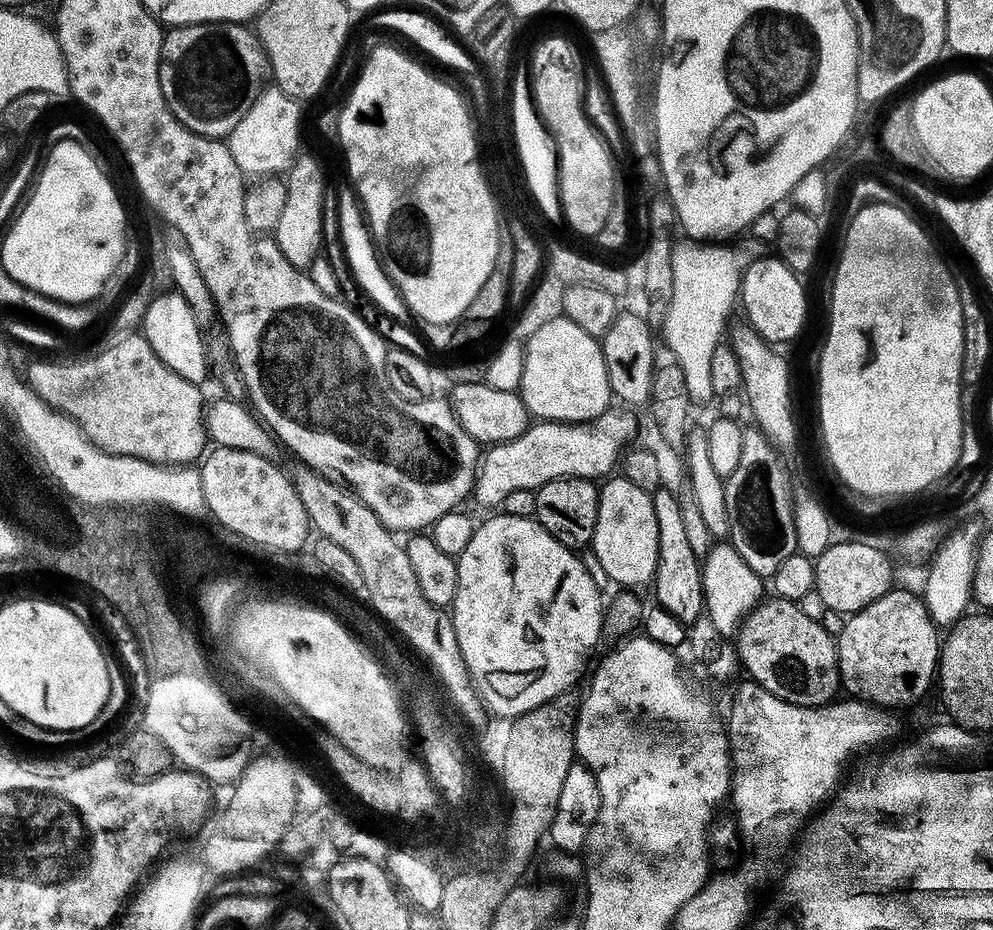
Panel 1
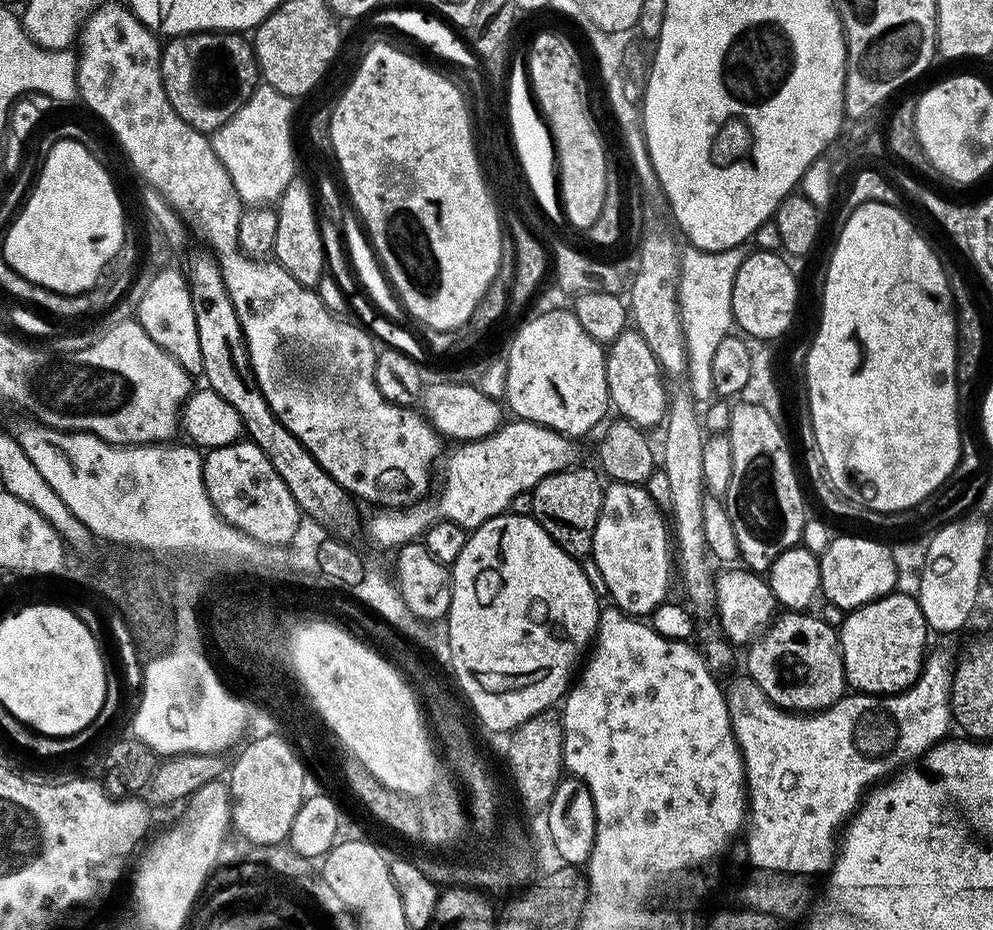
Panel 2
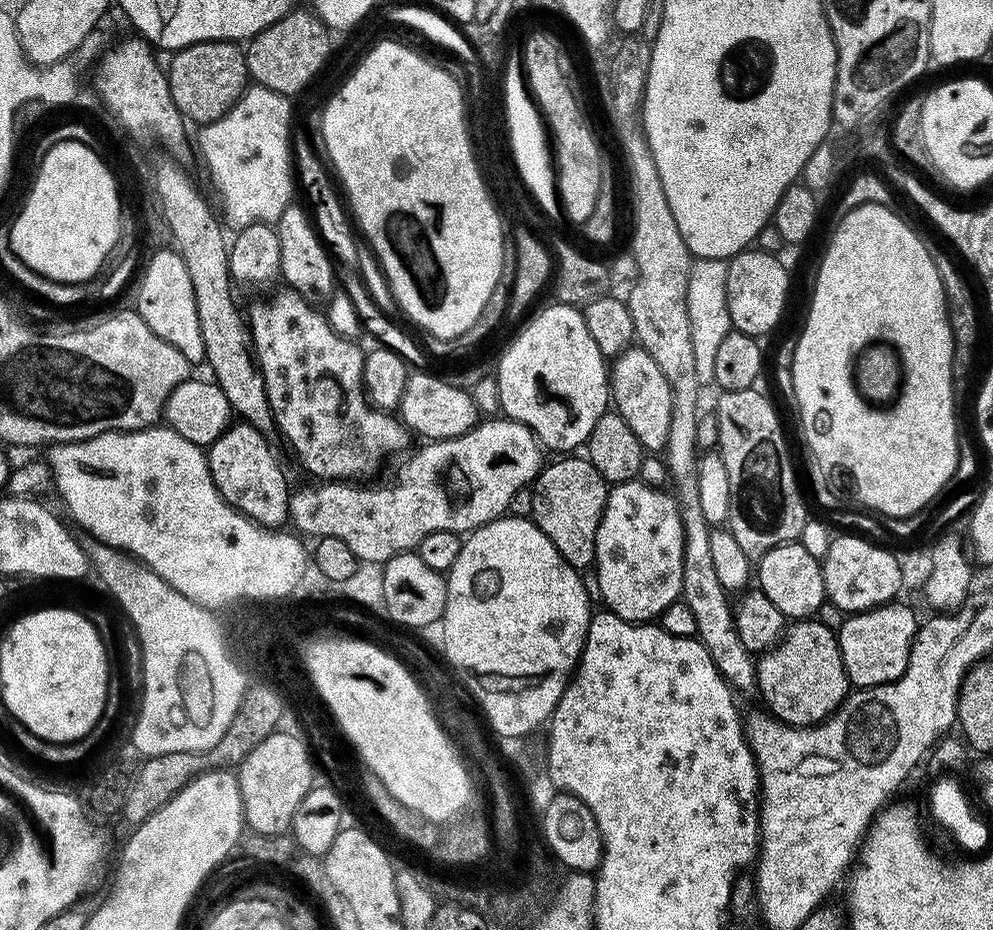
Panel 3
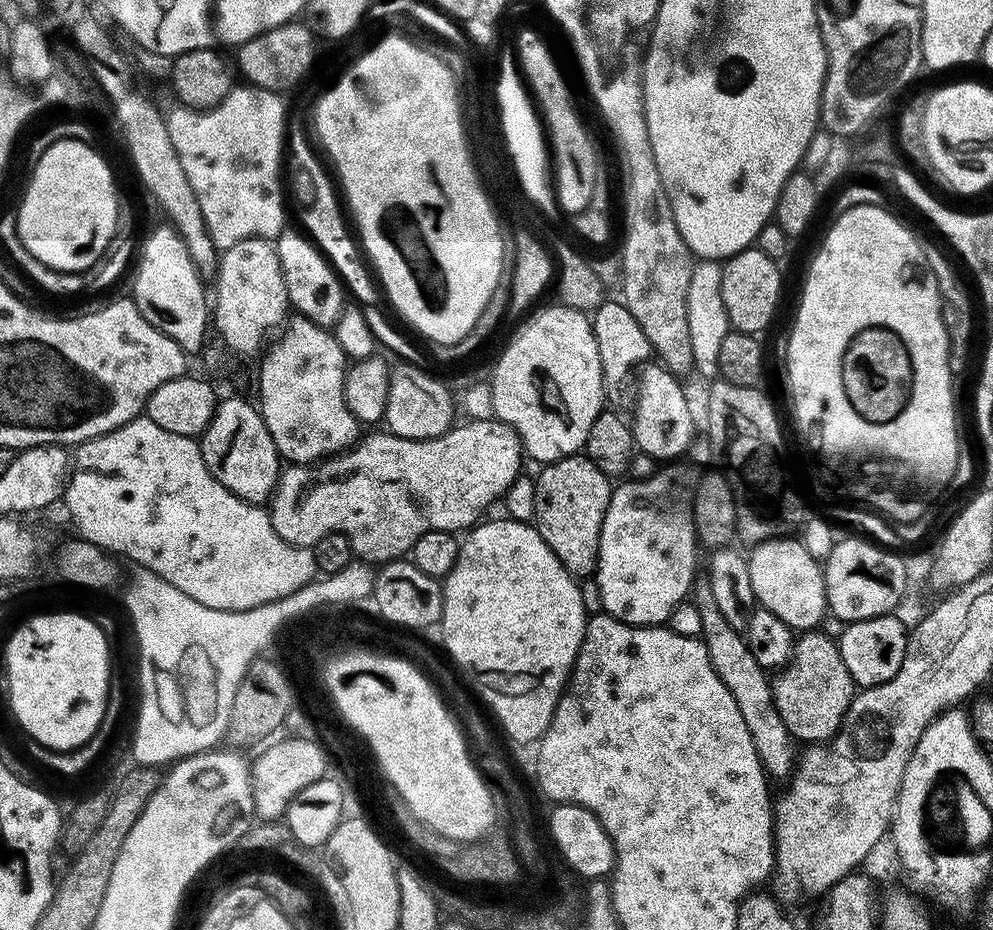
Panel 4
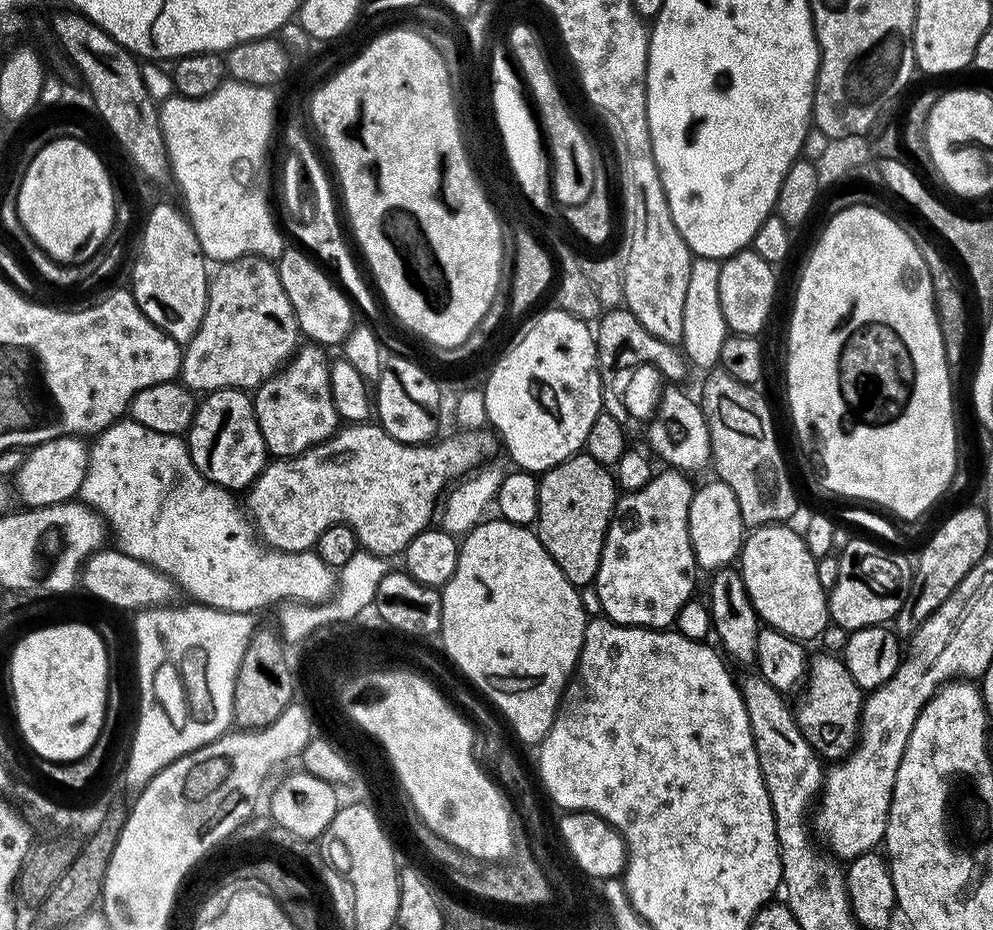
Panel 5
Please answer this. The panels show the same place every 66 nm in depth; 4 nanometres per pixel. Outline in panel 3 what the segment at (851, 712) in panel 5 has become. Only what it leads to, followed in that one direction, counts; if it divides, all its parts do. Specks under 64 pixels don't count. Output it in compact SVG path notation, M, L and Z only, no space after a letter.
M820 618L789 623L782 639L756 660L756 688L764 699L763 707L793 728L821 724L839 710L850 691L837 633L816 619Z

